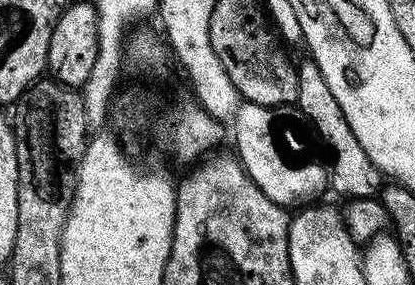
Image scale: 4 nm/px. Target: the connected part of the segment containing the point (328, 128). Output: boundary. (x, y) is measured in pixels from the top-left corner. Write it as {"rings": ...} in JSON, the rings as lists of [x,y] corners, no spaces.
{"rings":[[[304,57],[297,63],[297,110],[306,117],[308,124],[314,127],[316,136],[331,150],[329,155],[329,187],[333,192],[347,199],[369,199],[380,190],[381,173],[369,161],[369,153],[361,149],[361,141],[353,137],[353,129],[349,129],[349,121],[341,113],[341,105],[337,105],[337,97],[325,85],[325,77],[321,77],[321,69],[317,69],[315,60]]]}

